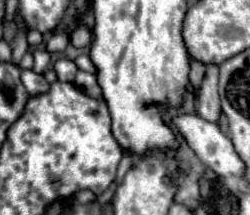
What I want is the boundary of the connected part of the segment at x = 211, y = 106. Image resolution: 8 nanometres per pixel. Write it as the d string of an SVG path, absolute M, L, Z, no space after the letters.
M208 67L206 77L202 81L202 93L200 93L200 109L198 115L206 121L212 121L214 125L220 125L220 97L218 97L218 67Z

